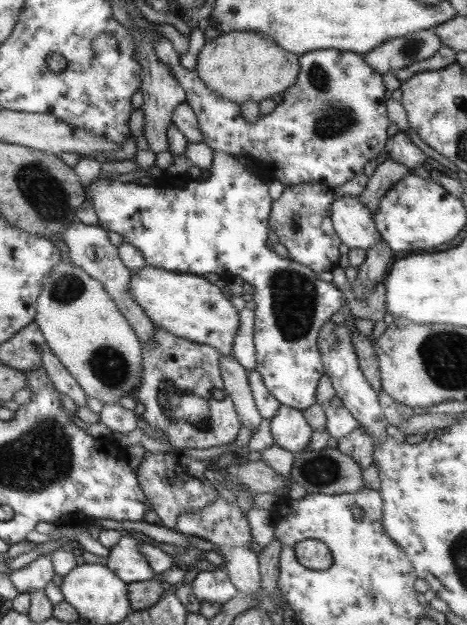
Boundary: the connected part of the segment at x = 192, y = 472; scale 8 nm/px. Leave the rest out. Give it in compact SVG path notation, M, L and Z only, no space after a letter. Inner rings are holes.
M177 450L154 453L145 451L143 453L135 475L141 492L147 498L147 502L151 504L151 509L155 511L163 527L175 531L176 519L181 512L199 510L199 508L207 506L209 502L213 502L213 498L217 496L217 490L204 477L204 469L205 466L201 461L197 461L191 456L188 457Z

